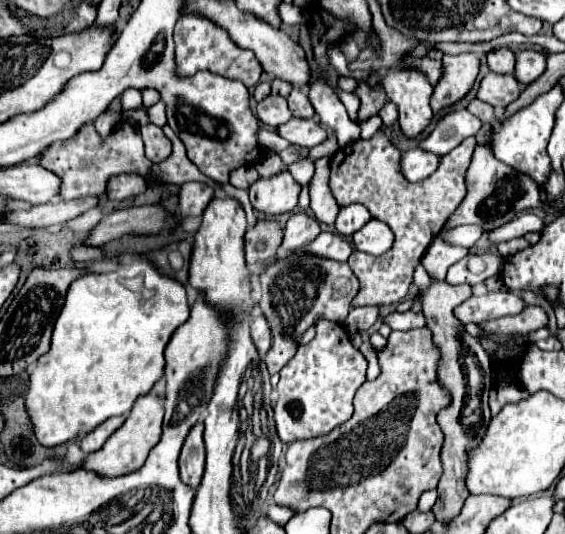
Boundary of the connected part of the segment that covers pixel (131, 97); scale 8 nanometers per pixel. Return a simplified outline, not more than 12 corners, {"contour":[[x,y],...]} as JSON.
{"contour":[[126,89],[120,97],[122,111],[142,105],[138,89]]}

